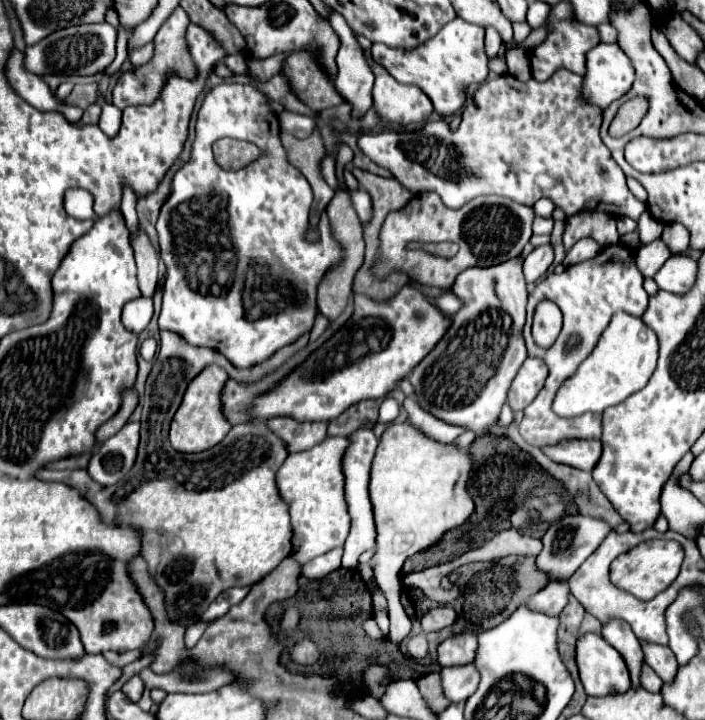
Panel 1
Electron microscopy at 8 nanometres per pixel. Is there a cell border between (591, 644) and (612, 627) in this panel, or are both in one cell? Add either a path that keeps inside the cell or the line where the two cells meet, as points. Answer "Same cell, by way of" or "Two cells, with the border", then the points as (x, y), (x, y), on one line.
Two cells, with the border (601, 634), (605, 641), (610, 643), (625, 660), (630, 673), (629, 687)

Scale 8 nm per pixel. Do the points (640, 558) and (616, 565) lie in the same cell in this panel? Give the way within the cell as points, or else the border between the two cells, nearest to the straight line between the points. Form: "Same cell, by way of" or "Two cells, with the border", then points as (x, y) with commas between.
Same cell, by way of (630, 562)

